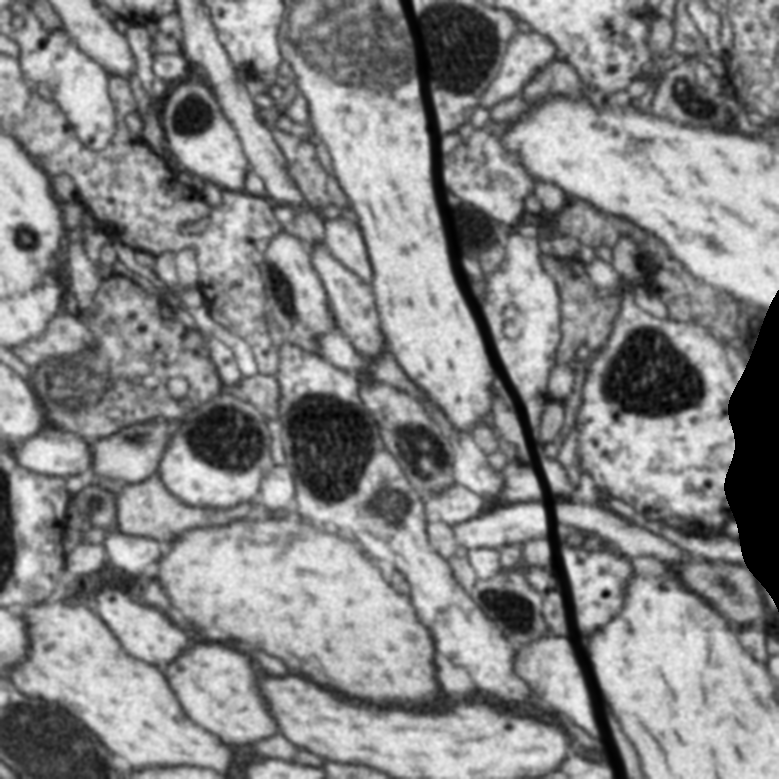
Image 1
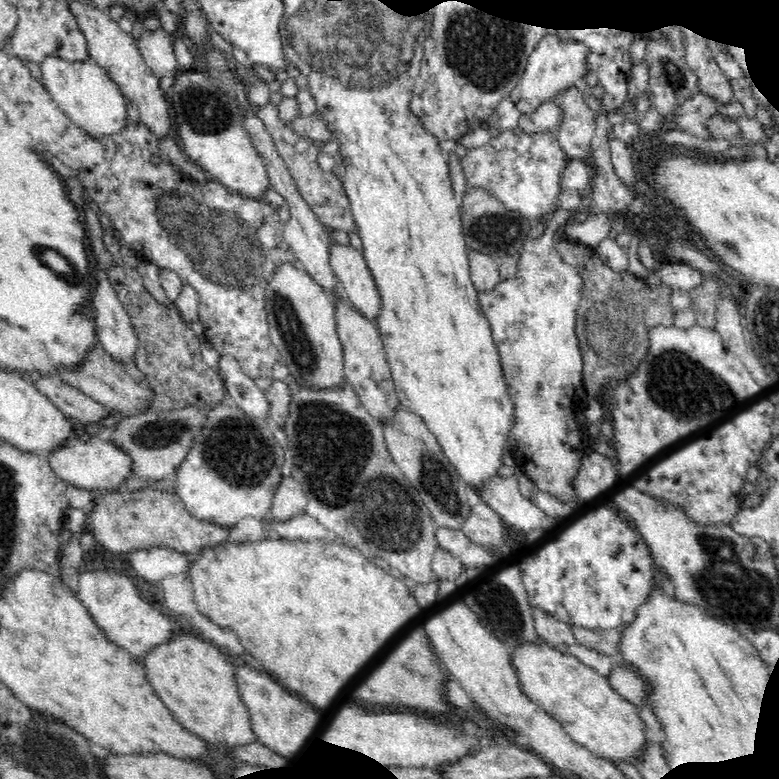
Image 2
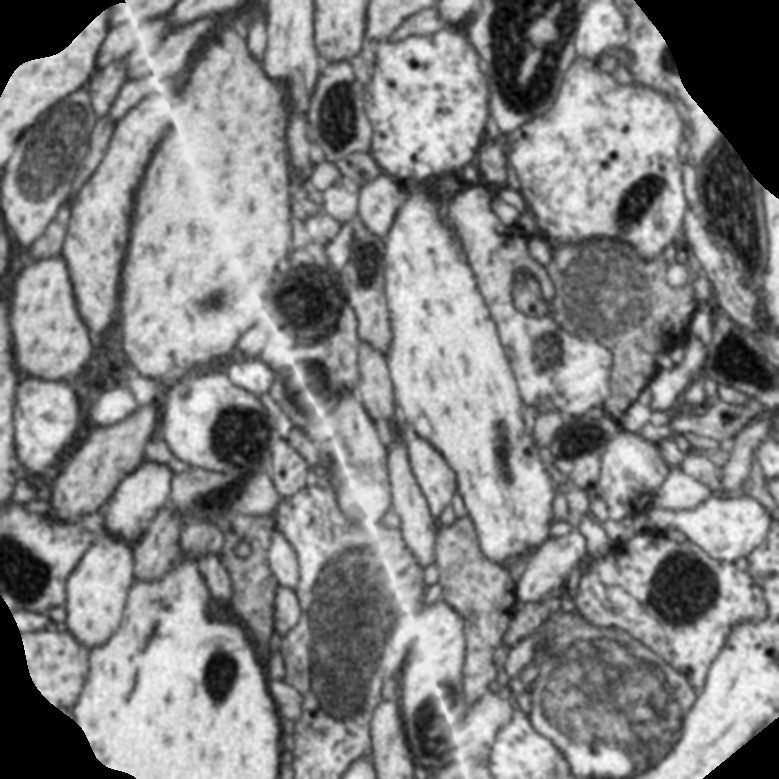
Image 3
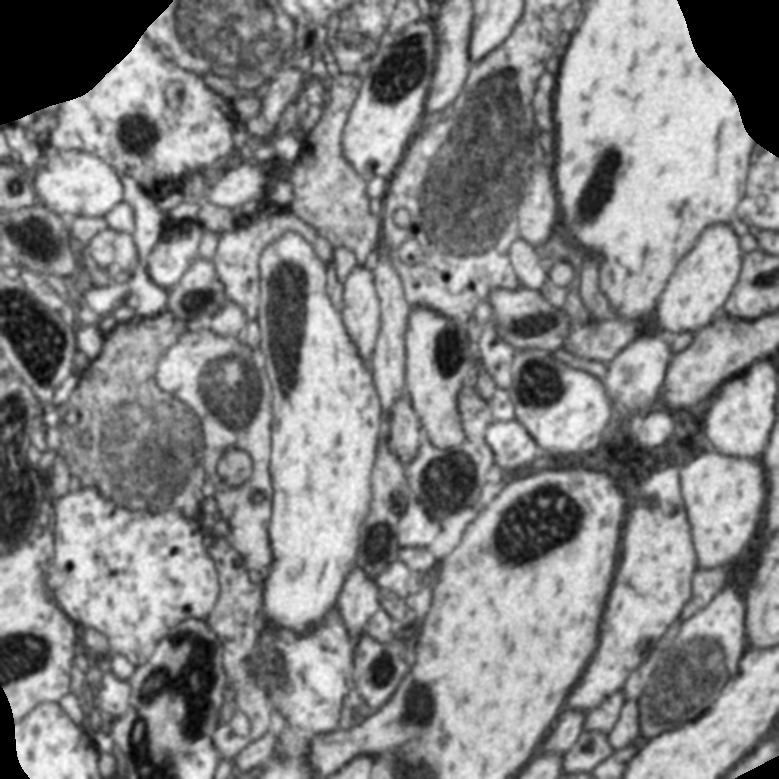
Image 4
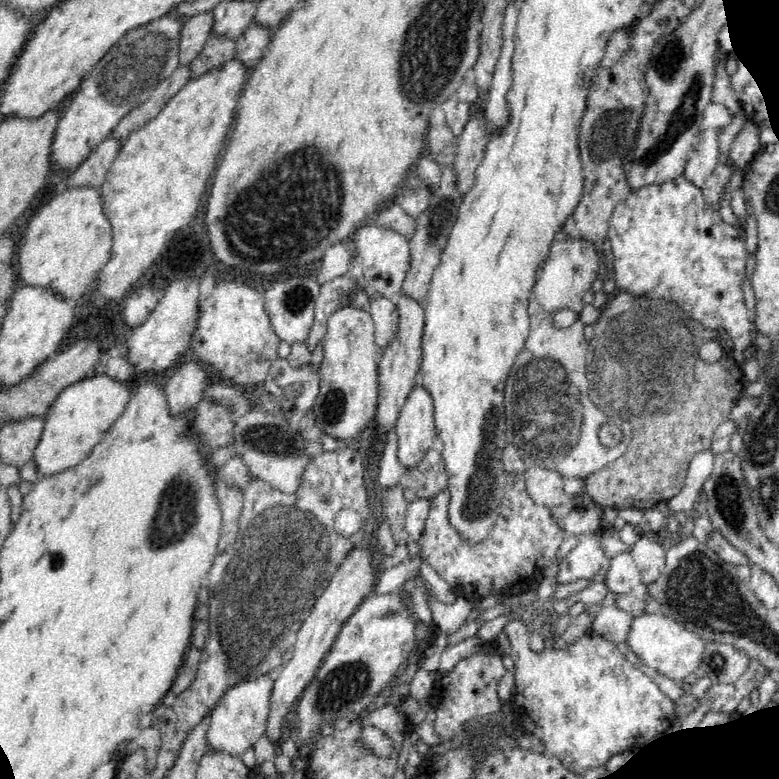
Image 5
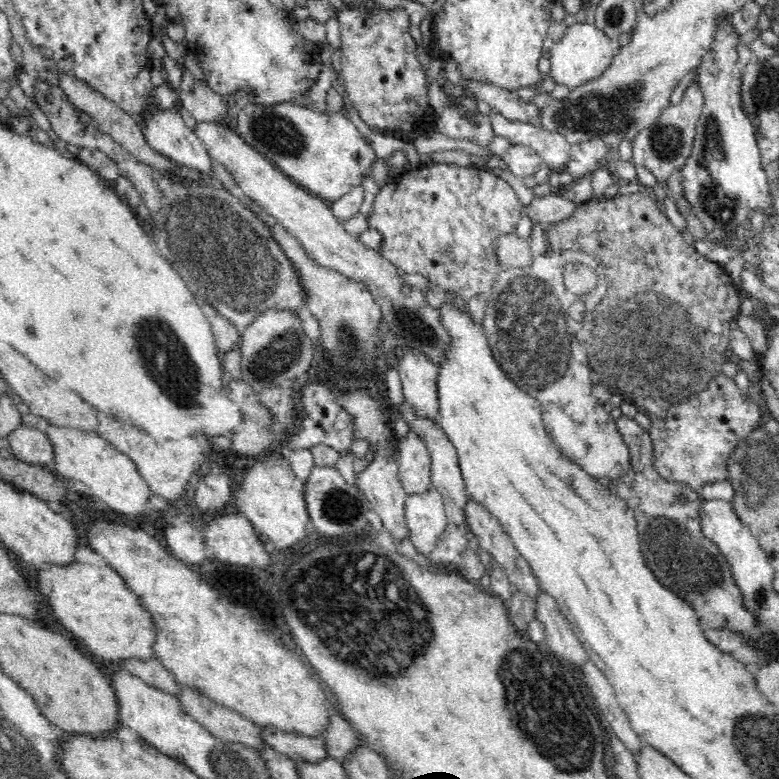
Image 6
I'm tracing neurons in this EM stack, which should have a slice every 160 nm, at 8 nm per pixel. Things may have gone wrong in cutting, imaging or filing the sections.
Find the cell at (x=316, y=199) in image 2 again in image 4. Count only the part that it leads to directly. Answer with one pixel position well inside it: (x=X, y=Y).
(x=328, y=193)

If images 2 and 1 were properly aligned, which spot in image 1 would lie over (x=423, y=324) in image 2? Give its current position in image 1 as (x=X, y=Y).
(x=435, y=314)

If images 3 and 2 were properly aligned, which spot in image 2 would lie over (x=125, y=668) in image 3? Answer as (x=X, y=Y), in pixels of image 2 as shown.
(x=11, y=348)

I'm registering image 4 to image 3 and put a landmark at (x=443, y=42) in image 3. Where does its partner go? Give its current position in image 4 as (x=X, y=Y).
(x=267, y=714)

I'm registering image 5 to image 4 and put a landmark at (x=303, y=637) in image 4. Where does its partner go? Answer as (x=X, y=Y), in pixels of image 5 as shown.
(x=517, y=161)

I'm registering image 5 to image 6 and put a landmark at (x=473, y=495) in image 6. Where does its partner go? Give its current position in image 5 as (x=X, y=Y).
(x=438, y=263)

